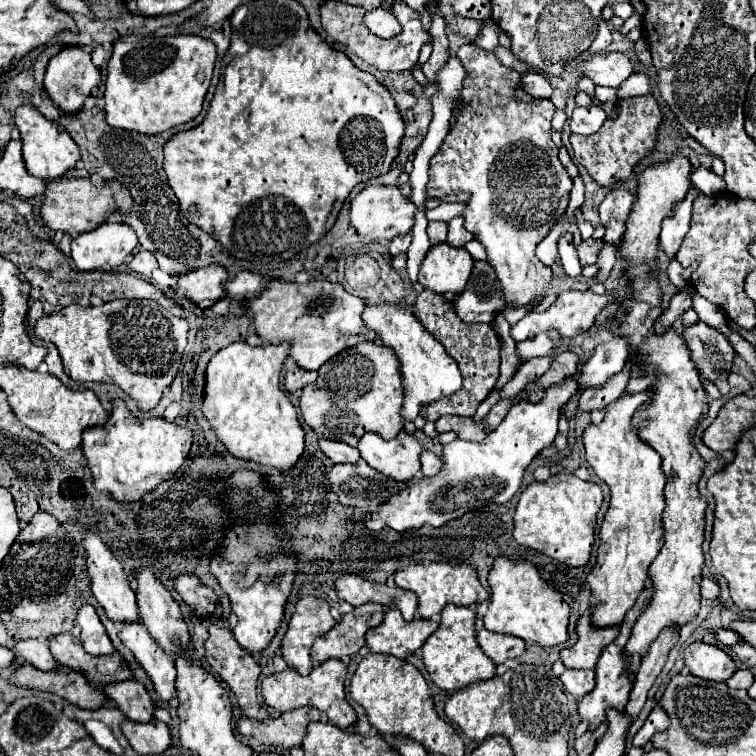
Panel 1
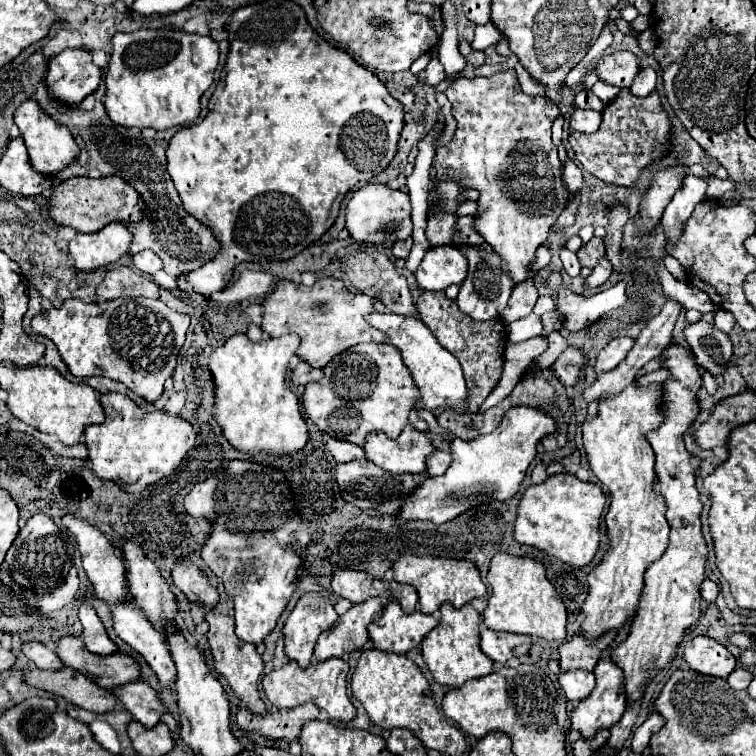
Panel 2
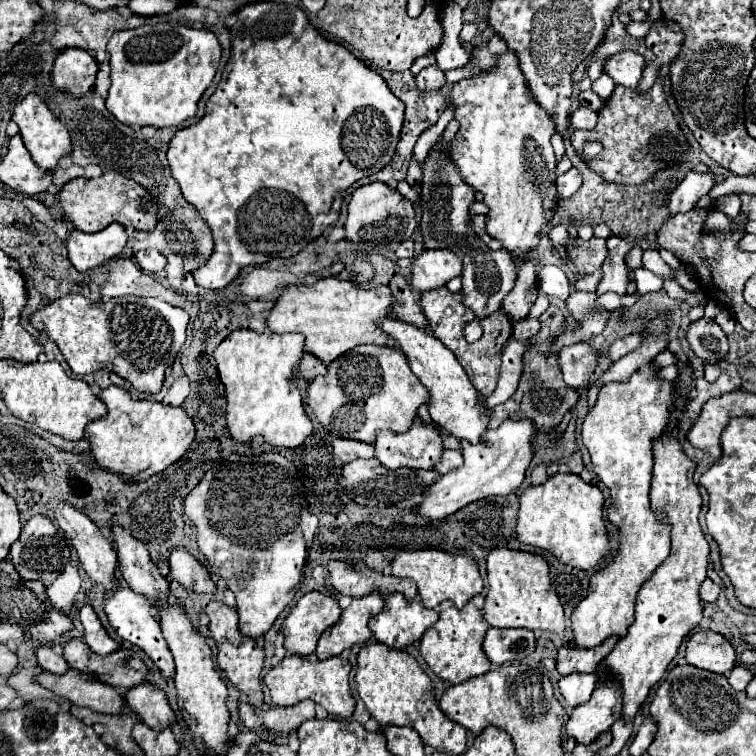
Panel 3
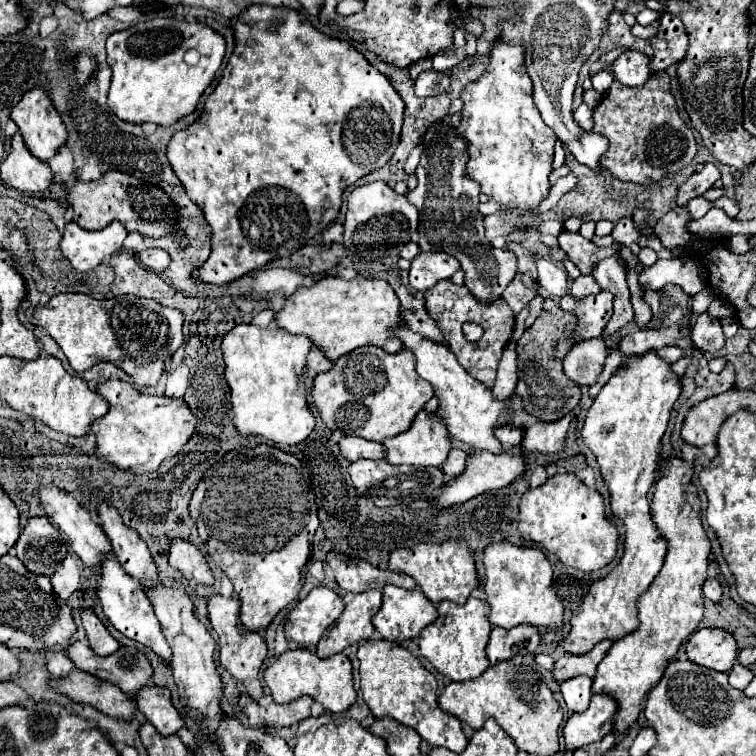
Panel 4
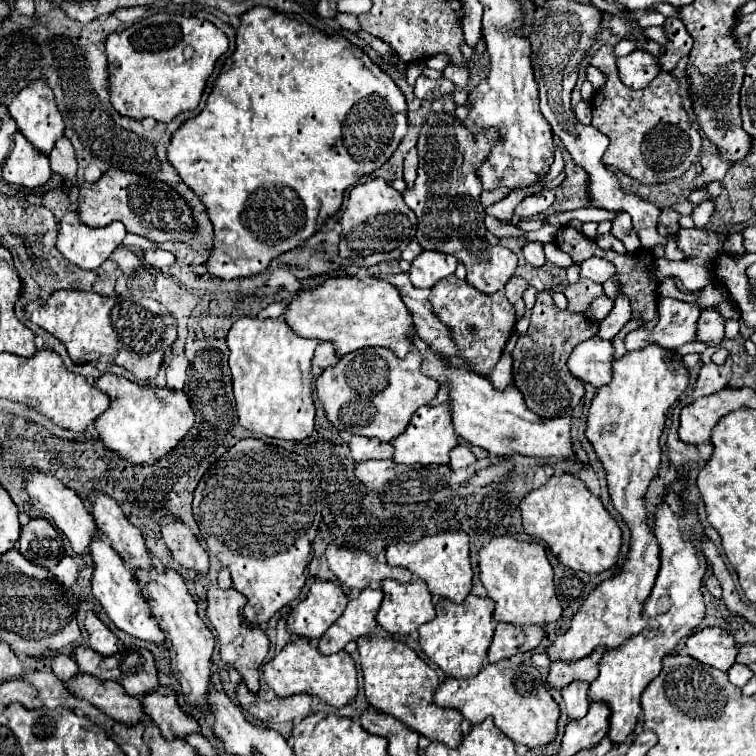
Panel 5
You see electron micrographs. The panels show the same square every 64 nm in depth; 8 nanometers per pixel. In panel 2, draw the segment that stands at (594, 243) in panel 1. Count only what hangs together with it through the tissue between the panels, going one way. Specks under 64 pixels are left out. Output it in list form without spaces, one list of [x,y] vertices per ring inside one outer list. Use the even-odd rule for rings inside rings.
[[[592,238],[588,244],[582,244],[582,248],[578,250],[578,260],[582,266],[588,266],[588,268],[594,268],[606,254],[606,248],[604,248],[604,242],[600,238]]]

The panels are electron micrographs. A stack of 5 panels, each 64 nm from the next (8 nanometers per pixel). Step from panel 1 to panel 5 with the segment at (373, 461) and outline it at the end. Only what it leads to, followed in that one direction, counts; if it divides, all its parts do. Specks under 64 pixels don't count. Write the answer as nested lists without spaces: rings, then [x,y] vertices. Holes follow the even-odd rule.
[[[446,400],[440,406],[418,408],[410,418],[408,428],[398,438],[394,438],[392,444],[396,448],[396,452],[394,452],[396,462],[402,462],[402,464],[448,464],[450,452],[460,444],[460,436],[452,424],[450,400]]]

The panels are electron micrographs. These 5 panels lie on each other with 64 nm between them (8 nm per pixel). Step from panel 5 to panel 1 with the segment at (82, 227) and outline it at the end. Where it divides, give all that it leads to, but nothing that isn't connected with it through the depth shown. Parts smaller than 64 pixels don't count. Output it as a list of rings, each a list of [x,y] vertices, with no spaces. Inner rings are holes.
[[[106,222],[72,240],[78,270],[116,270],[136,246],[134,230],[124,222]]]

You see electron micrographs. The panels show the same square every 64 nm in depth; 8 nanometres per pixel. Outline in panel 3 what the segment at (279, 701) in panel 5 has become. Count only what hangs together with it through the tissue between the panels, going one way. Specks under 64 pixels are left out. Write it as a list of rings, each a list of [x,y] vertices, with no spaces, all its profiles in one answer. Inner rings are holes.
[[[304,700],[296,706],[280,708],[274,706],[270,710],[260,710],[252,708],[246,702],[240,702],[240,720],[244,722],[246,728],[258,732],[258,730],[272,730],[280,734],[288,734],[290,730],[296,730],[304,720],[314,718],[314,702]]]

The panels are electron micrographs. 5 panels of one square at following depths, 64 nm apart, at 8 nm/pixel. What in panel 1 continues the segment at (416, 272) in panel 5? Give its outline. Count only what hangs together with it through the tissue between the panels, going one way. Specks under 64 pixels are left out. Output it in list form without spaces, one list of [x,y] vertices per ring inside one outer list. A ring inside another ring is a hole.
[[[438,244],[438,246],[432,246],[426,254],[426,258],[422,260],[422,266],[420,266],[420,274],[418,274],[418,282],[432,290],[432,292],[462,292],[468,278],[470,278],[470,272],[472,272],[472,256],[466,252],[466,248],[454,248],[450,244]]]

